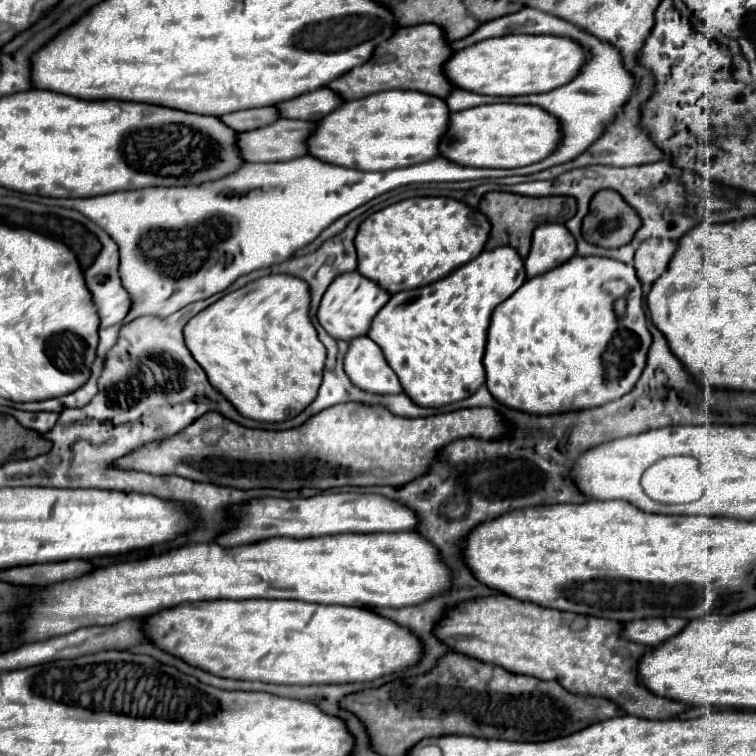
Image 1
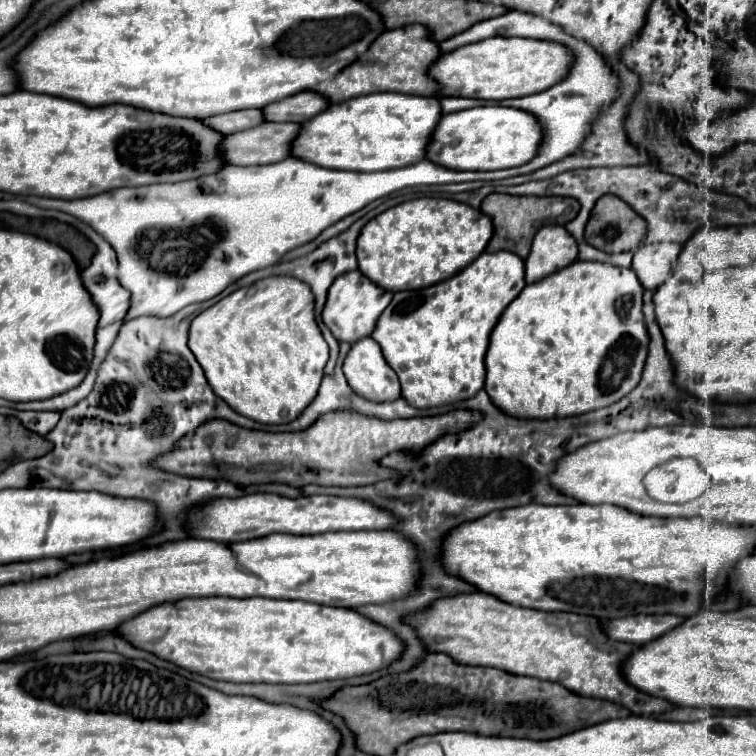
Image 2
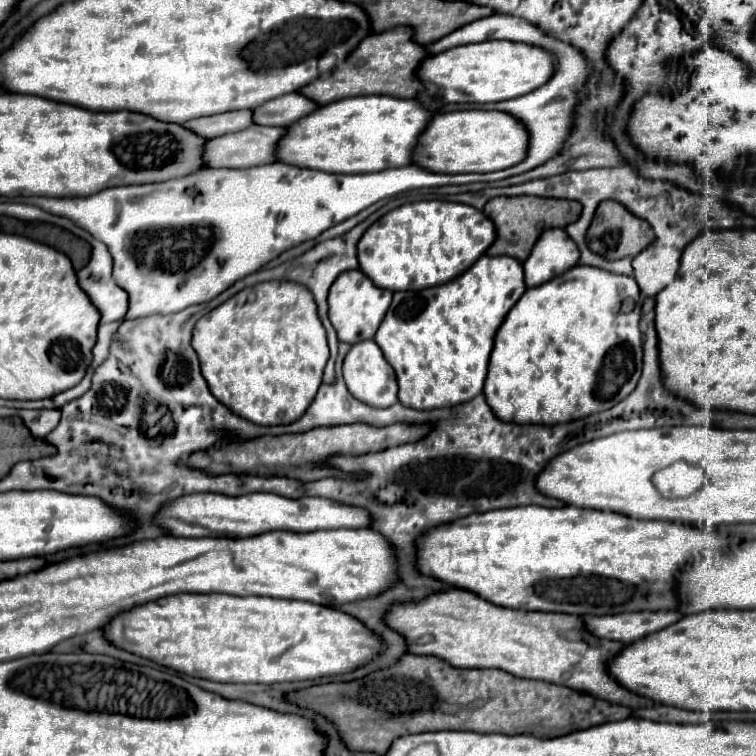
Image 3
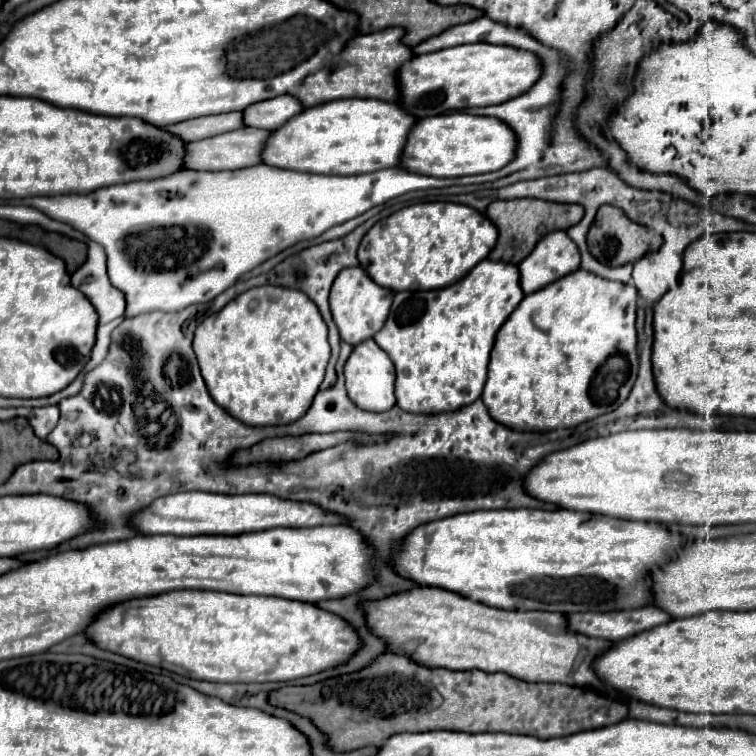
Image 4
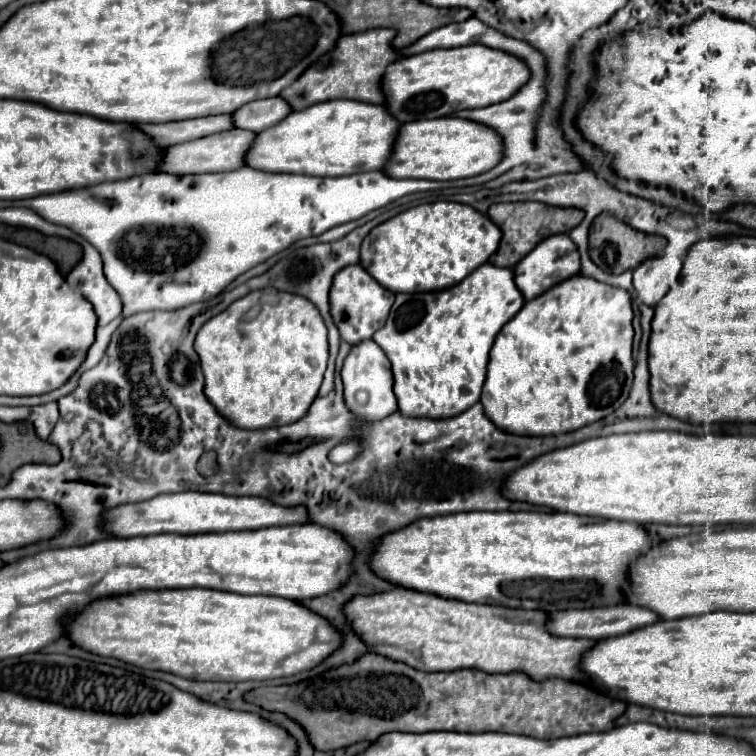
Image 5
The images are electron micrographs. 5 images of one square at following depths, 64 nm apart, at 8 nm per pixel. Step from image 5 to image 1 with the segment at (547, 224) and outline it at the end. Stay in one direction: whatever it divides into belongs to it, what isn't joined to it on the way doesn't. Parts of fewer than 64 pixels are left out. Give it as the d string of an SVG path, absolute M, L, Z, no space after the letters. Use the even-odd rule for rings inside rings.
M488 192L482 196L478 210L490 220L492 230L490 238L486 242L486 250L494 250L496 246L512 246L518 250L522 258L530 252L530 240L532 230L546 222L558 222L564 224L568 218L576 214L576 200L572 196L548 196L548 198L530 198L530 196L518 196L510 192Z

